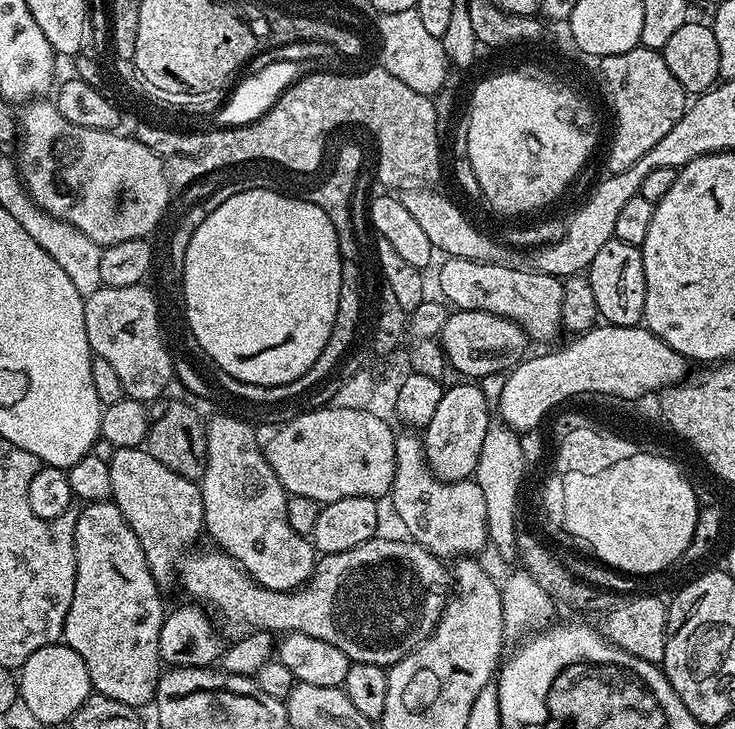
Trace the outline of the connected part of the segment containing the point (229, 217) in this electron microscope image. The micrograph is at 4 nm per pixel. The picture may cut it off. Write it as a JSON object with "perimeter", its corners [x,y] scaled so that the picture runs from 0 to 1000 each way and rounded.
{"perimeter":[[[367,257],[341,258],[333,265],[318,266],[310,272],[297,288],[291,288],[264,316],[259,326],[259,337],[253,337],[250,374],[248,390],[250,390],[250,433],[253,449],[256,449],[269,466],[269,475],[280,483],[309,513],[329,524],[350,527],[351,529],[373,531],[380,527],[400,524],[401,520],[411,519],[433,497],[433,486],[444,475],[449,464],[449,453],[454,453],[454,436],[460,431],[460,409],[463,407],[463,394],[465,392],[465,365],[468,357],[460,343],[460,326],[454,321],[454,310],[437,284],[430,283],[416,272],[408,274],[403,269],[386,269],[385,262],[374,263]]]}

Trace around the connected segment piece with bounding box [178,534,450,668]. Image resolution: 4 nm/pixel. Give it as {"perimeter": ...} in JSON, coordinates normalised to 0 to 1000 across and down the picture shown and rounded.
{"perimeter":[[[517,733],[493,743],[493,749],[482,749],[482,754],[437,761],[414,805],[403,807],[399,812],[374,812],[356,805],[322,774],[318,765],[298,754],[263,756],[252,761],[242,779],[242,796],[244,800],[245,796],[250,800],[252,809],[261,816],[257,819],[265,827],[287,835],[298,860],[306,868],[347,864],[371,870],[395,867],[422,870],[422,875],[449,881],[449,886],[456,886],[465,897],[471,897],[478,909],[499,908],[529,916],[561,894],[593,861],[607,827],[604,805],[608,801],[611,805],[612,801],[611,786],[608,783],[604,786],[605,770],[600,764],[592,757],[573,752],[559,739],[548,739],[527,741]]]}

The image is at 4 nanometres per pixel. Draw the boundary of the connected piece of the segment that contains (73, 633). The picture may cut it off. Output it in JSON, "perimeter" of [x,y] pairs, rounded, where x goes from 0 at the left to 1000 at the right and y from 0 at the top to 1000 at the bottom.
{"perimeter":[[[133,686],[120,689],[113,693],[114,698],[106,702],[103,708],[103,726],[101,727],[101,749],[103,750],[103,797],[101,798],[101,822],[95,826],[95,837],[90,842],[90,853],[87,855],[86,882],[101,890],[112,903],[112,908],[117,908],[117,919],[122,925],[122,936],[125,937],[127,951],[143,955],[144,957],[155,957],[155,963],[171,963],[171,968],[190,974],[195,966],[205,967],[212,959],[212,942],[218,934],[220,920],[220,907],[218,893],[215,892],[215,870],[220,864],[220,853],[226,844],[226,833],[218,824],[220,808],[216,801],[210,798],[210,793],[204,787],[204,776],[199,771],[199,760],[193,754],[193,749],[188,743],[188,738],[182,733],[182,727],[177,727],[177,722],[171,716],[171,711],[166,711],[166,700],[161,700],[161,694],[144,686]]]}

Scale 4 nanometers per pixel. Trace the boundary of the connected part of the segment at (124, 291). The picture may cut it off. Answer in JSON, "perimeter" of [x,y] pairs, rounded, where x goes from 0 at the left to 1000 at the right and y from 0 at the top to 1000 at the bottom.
{"perimeter":[[[200,388],[182,392],[150,392],[128,398],[114,407],[117,464],[127,484],[144,497],[161,513],[166,535],[176,549],[211,551],[224,542],[229,525],[237,521],[237,488],[223,473],[218,457],[218,422],[212,406]]]}

